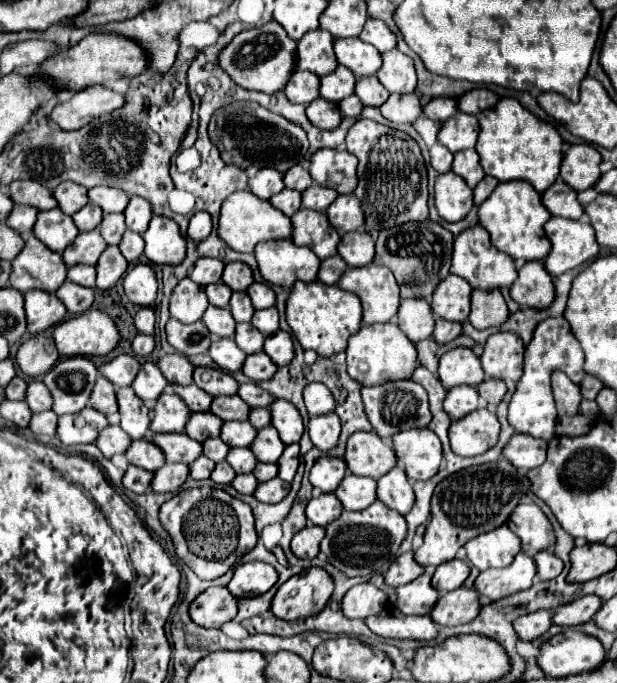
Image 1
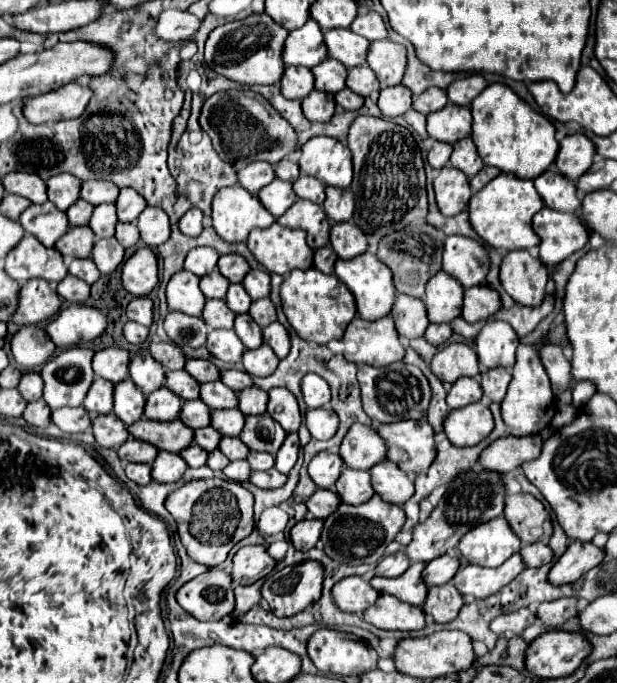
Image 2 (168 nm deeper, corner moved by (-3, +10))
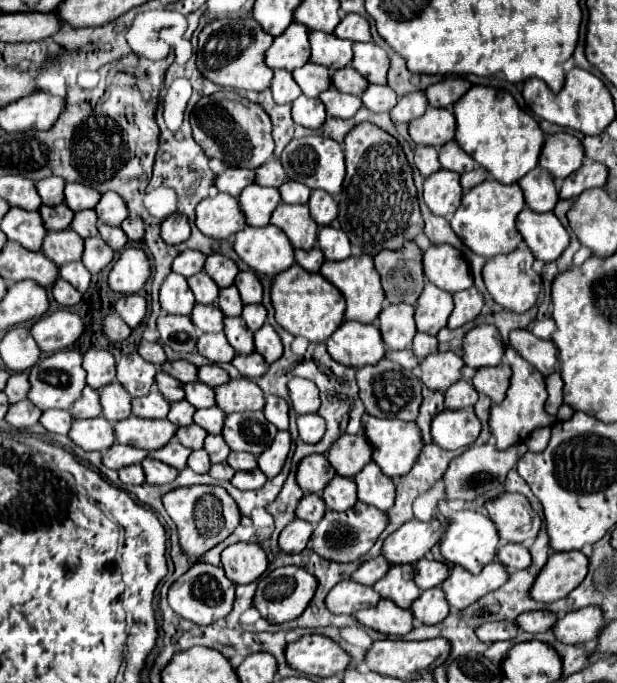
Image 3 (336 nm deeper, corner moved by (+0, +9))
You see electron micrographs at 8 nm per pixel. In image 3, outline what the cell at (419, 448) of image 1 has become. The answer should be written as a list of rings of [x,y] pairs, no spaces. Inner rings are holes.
[[[370,414],[362,416],[364,434],[372,444],[372,460],[388,478],[404,476],[414,466],[422,450],[422,436],[414,422],[380,420]]]

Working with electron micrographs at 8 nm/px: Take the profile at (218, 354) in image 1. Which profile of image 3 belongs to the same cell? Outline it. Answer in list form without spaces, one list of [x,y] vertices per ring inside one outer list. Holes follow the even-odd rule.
[[[222,320],[222,332],[203,332],[198,338],[196,344],[196,352],[202,354],[204,358],[208,358],[212,364],[222,364],[222,362],[232,362],[232,358],[236,356],[236,352],[232,350],[232,346],[228,344],[226,336],[224,336],[224,325]]]

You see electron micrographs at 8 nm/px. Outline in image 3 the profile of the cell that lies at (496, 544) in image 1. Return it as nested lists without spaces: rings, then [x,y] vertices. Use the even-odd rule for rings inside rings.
[[[455,501],[438,502],[439,515],[448,522],[444,536],[440,538],[440,554],[448,564],[462,566],[472,574],[478,574],[488,562],[496,558],[496,546],[498,546],[498,534],[496,526],[492,526],[492,520],[484,514],[472,512],[472,510],[460,509]]]

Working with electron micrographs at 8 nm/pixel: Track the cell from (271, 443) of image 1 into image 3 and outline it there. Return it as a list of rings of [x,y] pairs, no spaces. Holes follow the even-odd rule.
[[[236,412],[236,414],[228,414],[226,420],[224,420],[224,428],[222,428],[222,438],[224,442],[230,446],[230,450],[244,450],[244,452],[250,452],[254,456],[260,456],[270,444],[272,444],[272,438],[276,436],[276,426],[272,426],[262,412]]]

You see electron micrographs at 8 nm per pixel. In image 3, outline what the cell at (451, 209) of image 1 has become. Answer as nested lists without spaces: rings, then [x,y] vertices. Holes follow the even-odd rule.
[[[438,170],[424,180],[424,202],[432,214],[442,218],[452,218],[456,208],[460,208],[462,186],[460,176],[450,170]]]

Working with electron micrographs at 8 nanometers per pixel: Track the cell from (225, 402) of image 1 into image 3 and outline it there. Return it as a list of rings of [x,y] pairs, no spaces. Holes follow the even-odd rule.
[[[188,382],[184,384],[184,392],[186,392],[186,400],[194,406],[194,408],[210,408],[216,406],[216,400],[212,398],[212,388],[204,386],[202,382]]]

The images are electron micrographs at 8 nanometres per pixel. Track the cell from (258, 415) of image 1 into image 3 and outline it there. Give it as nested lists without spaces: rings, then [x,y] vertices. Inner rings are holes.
[[[232,378],[226,384],[214,388],[216,406],[224,410],[224,414],[246,412],[246,410],[262,410],[264,408],[264,392],[248,378]]]

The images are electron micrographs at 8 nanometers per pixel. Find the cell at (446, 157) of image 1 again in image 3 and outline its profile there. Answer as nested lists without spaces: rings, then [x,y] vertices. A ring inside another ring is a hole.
[[[416,146],[416,150],[414,150],[414,164],[416,164],[416,168],[420,170],[420,174],[424,178],[434,174],[440,168],[438,150],[430,148],[430,146]]]

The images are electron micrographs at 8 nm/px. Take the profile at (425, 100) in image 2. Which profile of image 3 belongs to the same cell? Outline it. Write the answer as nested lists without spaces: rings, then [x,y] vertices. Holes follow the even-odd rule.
[[[412,92],[398,100],[398,104],[390,110],[392,122],[410,122],[414,118],[420,118],[428,108],[428,102],[424,102],[424,92]]]

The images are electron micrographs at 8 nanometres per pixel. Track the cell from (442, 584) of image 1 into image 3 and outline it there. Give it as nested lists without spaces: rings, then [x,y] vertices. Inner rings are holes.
[[[420,558],[414,564],[414,582],[420,590],[436,588],[444,582],[444,578],[448,578],[448,566],[442,562]]]

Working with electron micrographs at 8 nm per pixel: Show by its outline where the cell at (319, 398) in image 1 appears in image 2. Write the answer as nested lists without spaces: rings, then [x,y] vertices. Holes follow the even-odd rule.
[[[305,375],[301,381],[301,391],[307,407],[325,407],[331,403],[329,383],[319,375]]]

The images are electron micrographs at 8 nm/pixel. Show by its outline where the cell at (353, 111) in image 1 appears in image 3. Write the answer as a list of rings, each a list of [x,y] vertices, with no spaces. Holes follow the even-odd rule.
[[[328,88],[328,90],[326,90],[324,94],[320,94],[318,98],[322,100],[322,104],[326,106],[326,112],[328,112],[330,116],[342,118],[342,120],[352,118],[352,116],[358,112],[358,108],[362,106],[362,102],[360,102],[358,96],[340,94],[340,92],[334,90],[334,88]]]

